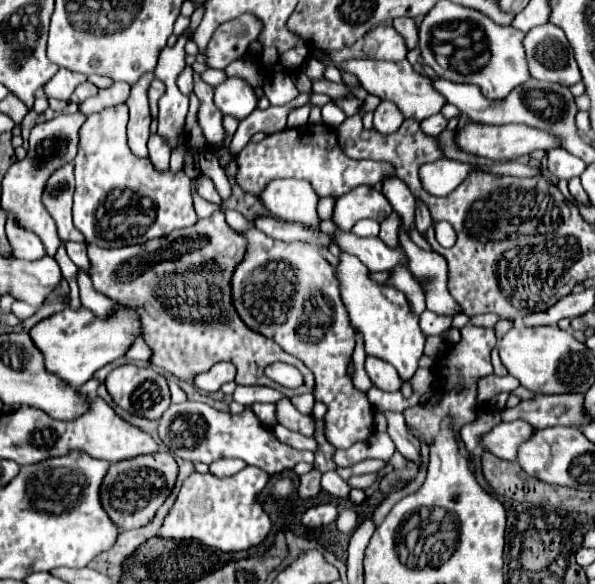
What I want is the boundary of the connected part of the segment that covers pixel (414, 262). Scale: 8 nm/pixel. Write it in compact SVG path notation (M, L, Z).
M400 222L398 240L400 240L402 250L406 250L408 270L412 272L412 276L416 280L420 280L420 284L426 292L426 308L436 314L444 314L444 316L460 314L462 312L460 306L454 302L454 298L450 296L450 292L446 288L446 282L448 282L446 258L438 252L422 250L420 246L416 246L410 240L410 236L406 234L402 222Z

